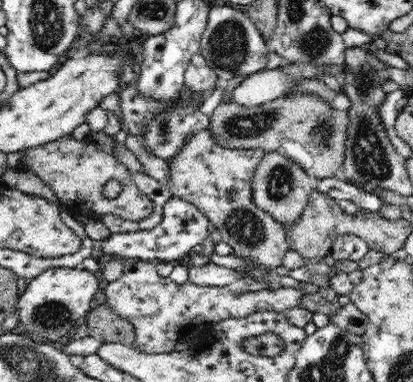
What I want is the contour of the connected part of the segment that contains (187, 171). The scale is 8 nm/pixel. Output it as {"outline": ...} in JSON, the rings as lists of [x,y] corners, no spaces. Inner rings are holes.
{"outline":[[[211,128],[193,135],[169,163],[169,180],[166,182],[171,198],[188,201],[194,205],[222,235],[236,257],[250,259],[252,267],[244,274],[250,278],[270,274],[282,266],[282,258],[290,249],[284,225],[276,222],[267,212],[258,208],[252,195],[252,178],[265,150],[220,147],[215,142]],[[234,189],[233,197],[228,197]]]}

